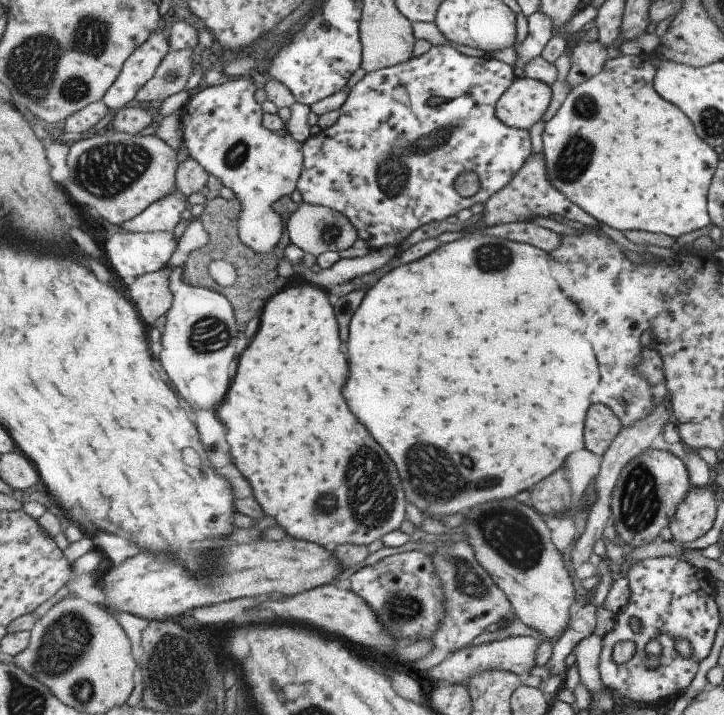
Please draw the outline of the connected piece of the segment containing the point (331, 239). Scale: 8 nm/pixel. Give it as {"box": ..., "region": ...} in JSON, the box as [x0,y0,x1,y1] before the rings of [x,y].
{"box":[286,204,360,257],"region":[[[300,204],[299,210],[286,222],[286,229],[293,245],[318,257],[324,252],[339,252],[351,248],[360,238],[356,226],[341,211],[323,205]]]}

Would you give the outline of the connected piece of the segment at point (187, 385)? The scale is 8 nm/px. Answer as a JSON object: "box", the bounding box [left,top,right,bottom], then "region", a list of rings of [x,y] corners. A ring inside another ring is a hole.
{"box":[161,268,241,410],"region":[[[172,268],[171,276],[169,276],[169,286],[173,290],[173,306],[166,314],[166,324],[164,332],[161,334],[161,346],[163,354],[163,368],[167,370],[166,374],[171,376],[171,380],[175,382],[179,394],[187,400],[187,404],[193,408],[202,408],[203,410],[211,410],[223,404],[229,388],[231,388],[231,374],[229,374],[229,366],[233,364],[233,360],[237,358],[237,346],[241,342],[241,330],[235,318],[235,308],[232,302],[224,294],[209,290],[207,288],[191,286],[187,282],[183,282],[183,268]]]}

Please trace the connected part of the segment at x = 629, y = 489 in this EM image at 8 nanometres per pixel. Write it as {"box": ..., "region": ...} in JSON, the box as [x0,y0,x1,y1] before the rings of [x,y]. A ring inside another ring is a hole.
{"box":[610,449,690,549],"region":[[[647,449],[633,456],[621,468],[610,498],[610,512],[617,540],[629,548],[637,549],[653,543],[659,532],[669,526],[690,486],[684,464],[669,450]]]}

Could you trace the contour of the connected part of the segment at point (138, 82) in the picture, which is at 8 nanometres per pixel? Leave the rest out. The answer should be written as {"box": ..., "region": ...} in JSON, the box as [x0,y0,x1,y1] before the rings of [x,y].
{"box":[103,26,171,113],"region":[[[161,26],[161,30],[157,30],[145,42],[145,45],[140,46],[128,58],[120,77],[103,98],[103,102],[107,104],[109,109],[113,109],[117,113],[125,108],[129,102],[135,101],[137,92],[155,76],[163,59],[171,50],[170,36],[165,37],[167,33],[169,31],[165,29],[165,26]]]}

